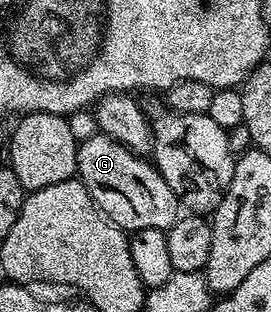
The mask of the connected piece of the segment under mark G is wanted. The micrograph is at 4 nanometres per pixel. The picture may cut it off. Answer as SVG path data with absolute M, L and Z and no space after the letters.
M104 135L81 141L78 146L77 179L94 199L94 205L106 219L127 233L149 228L169 229L180 215L180 205L172 186L164 182L149 159L129 152L120 142Z

